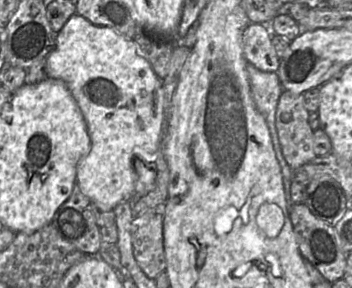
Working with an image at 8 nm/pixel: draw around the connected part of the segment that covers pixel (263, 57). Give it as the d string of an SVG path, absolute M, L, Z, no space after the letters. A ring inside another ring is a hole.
M250 22L242 35L247 62L262 71L277 72L280 65L280 58L271 39L274 33L272 23Z

